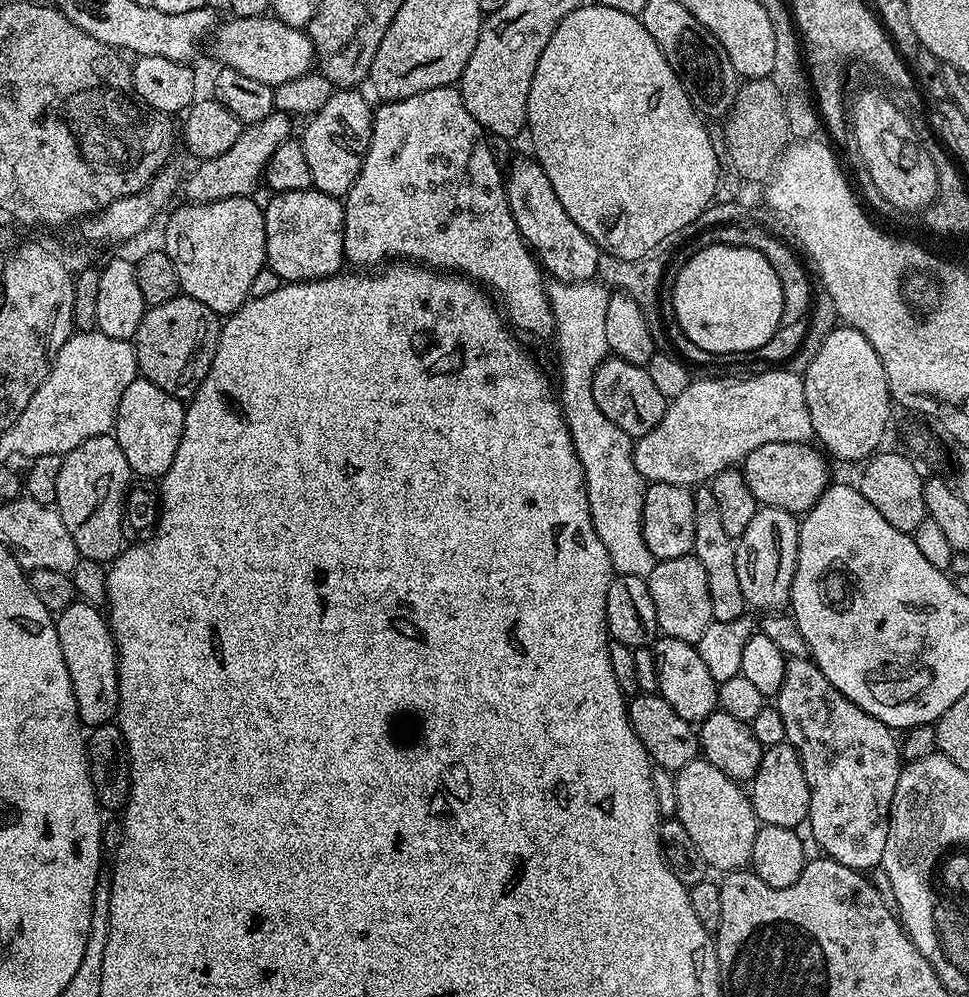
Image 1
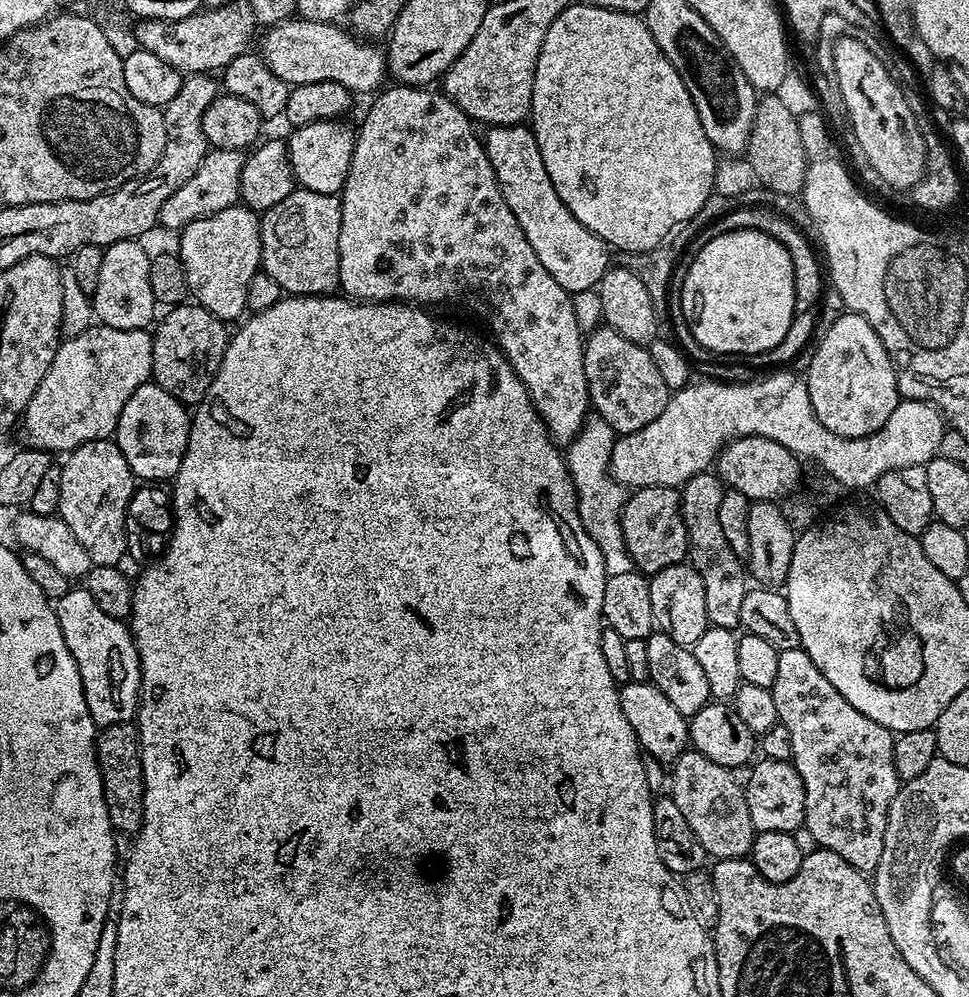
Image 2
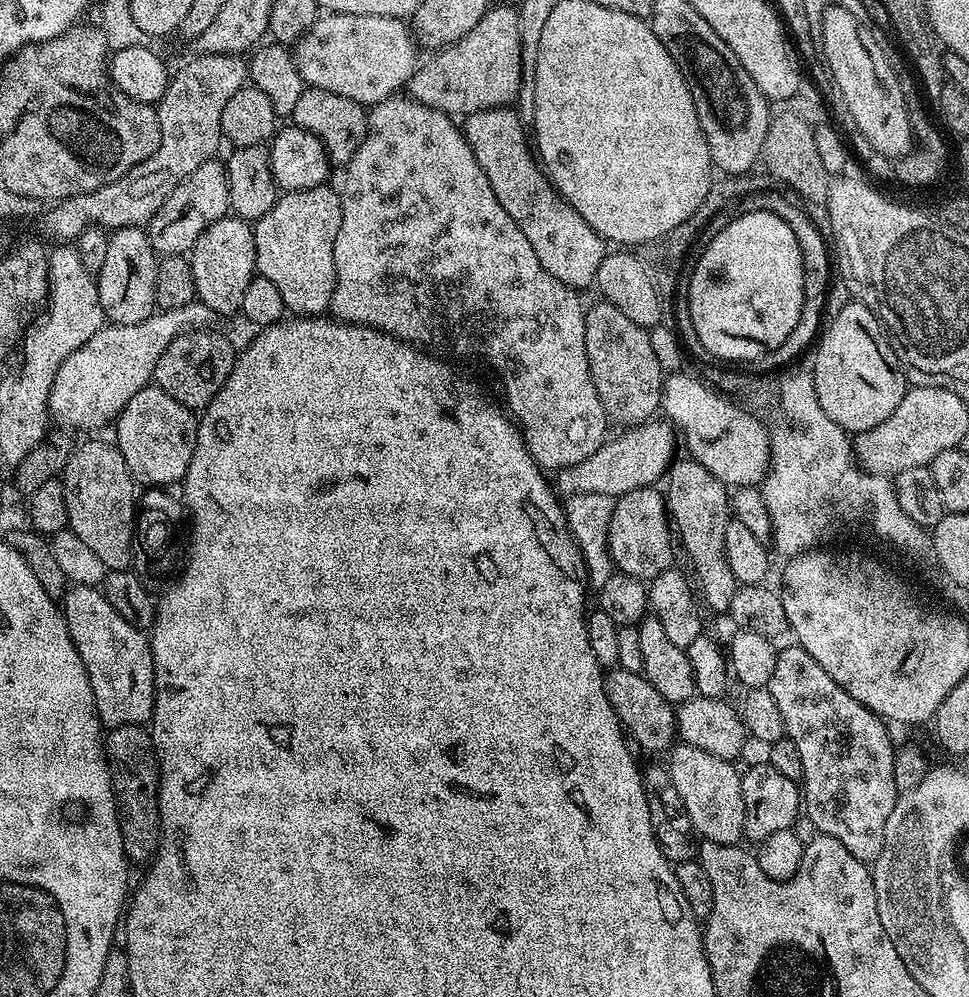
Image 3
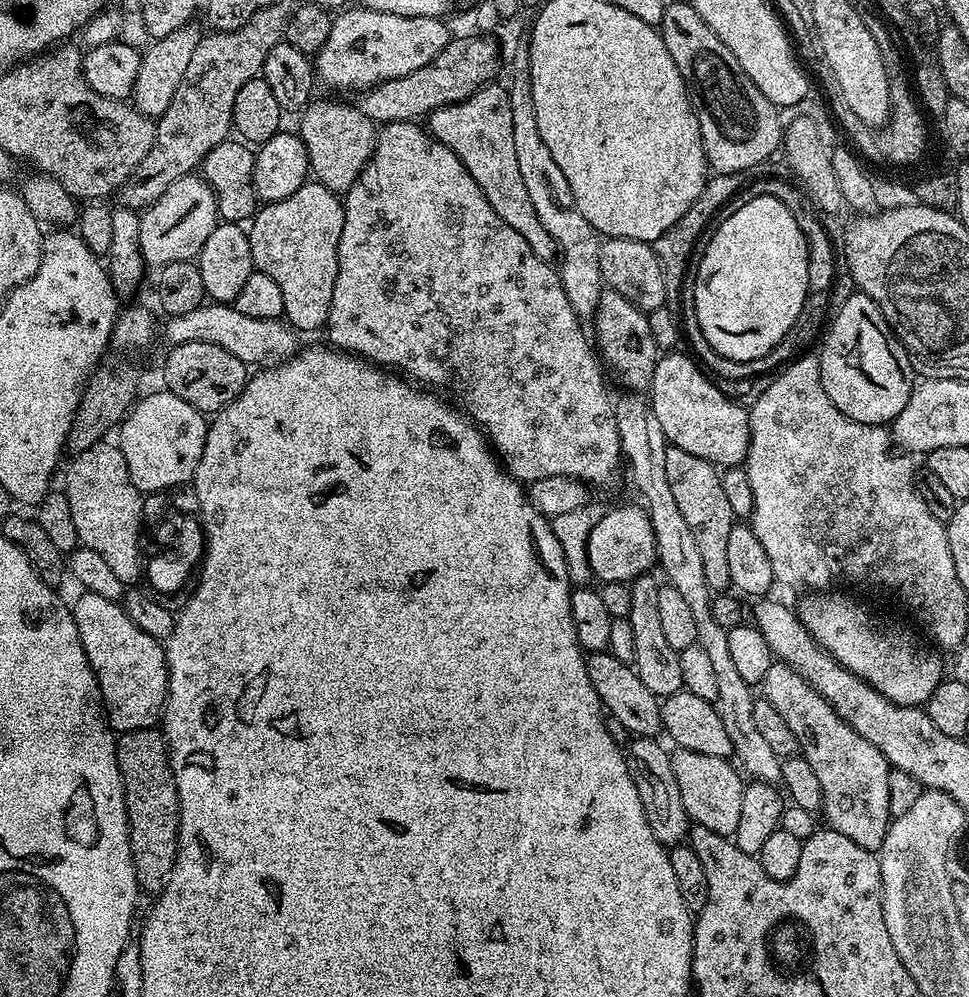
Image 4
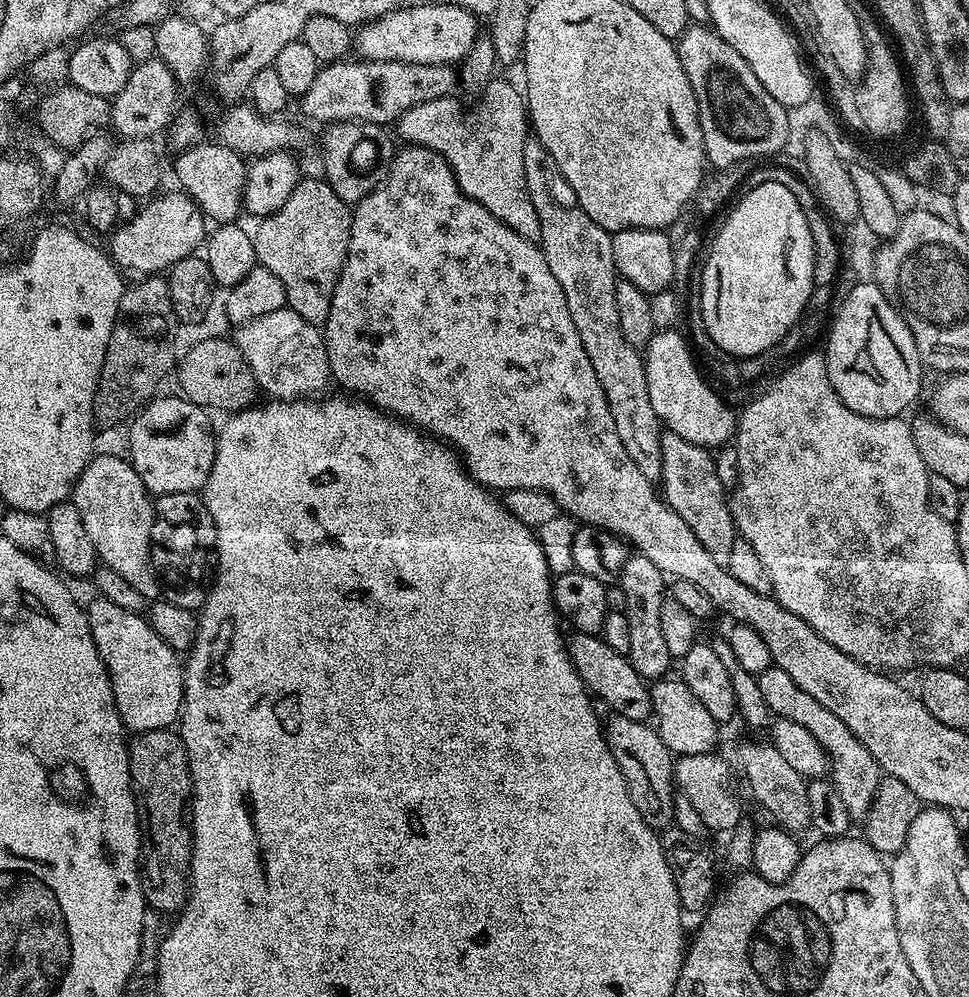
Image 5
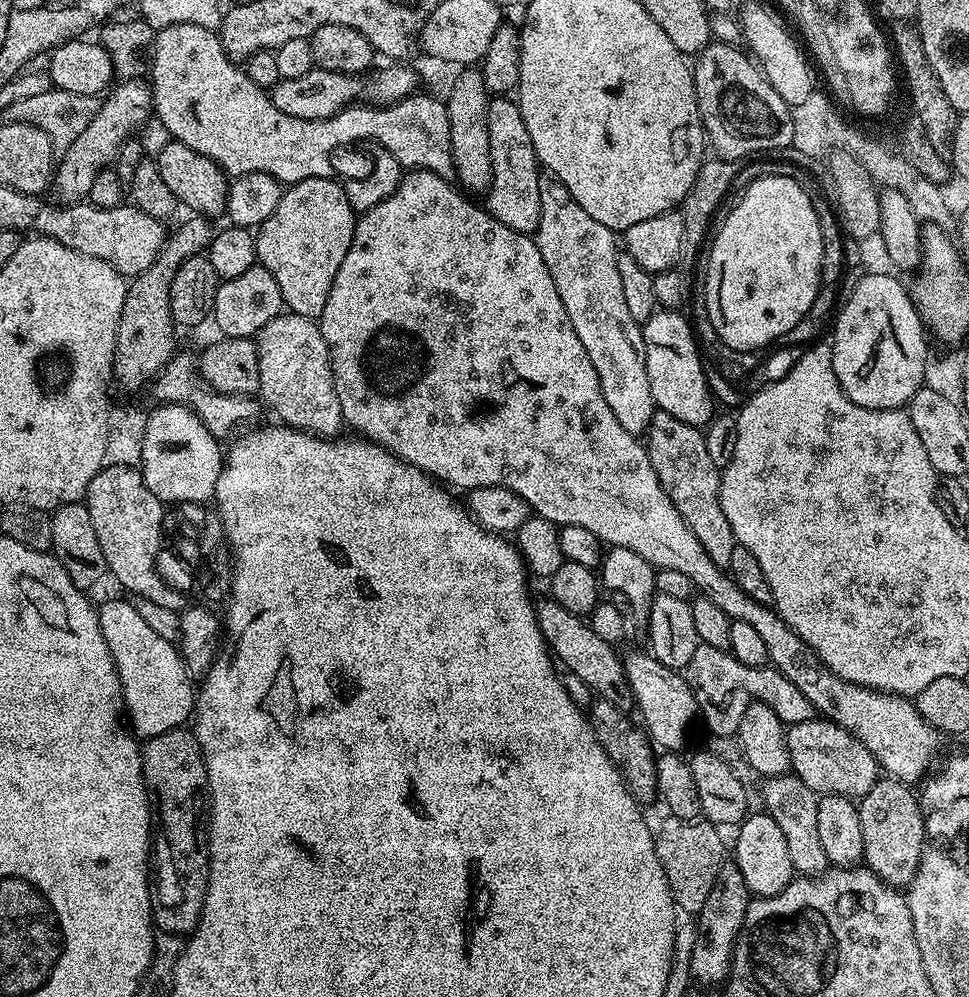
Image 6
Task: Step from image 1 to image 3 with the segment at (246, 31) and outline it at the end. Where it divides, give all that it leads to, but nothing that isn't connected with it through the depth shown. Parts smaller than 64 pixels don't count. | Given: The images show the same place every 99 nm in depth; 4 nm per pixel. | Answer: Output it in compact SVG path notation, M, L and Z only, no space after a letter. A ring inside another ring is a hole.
M366 14L321 15L314 26L294 46L294 59L298 74L302 74L305 85L318 90L330 90L330 94L342 94L354 102L371 106L389 100L407 85L416 73L418 41L409 25L398 16L367 16Z

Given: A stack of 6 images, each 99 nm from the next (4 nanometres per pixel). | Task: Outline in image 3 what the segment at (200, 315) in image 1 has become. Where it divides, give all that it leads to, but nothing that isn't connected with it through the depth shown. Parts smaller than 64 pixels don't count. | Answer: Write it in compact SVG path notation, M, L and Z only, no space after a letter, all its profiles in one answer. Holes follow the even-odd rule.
M212 330L183 332L181 336L174 338L158 358L154 377L155 387L193 410L207 408L218 390L222 390L226 378L230 378L230 370L234 370L238 355L238 348L222 333L208 331Z

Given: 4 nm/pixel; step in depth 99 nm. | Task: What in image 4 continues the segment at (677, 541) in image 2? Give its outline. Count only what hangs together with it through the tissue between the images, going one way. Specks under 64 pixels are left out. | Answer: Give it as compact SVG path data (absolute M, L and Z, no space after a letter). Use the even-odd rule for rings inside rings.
M624 504L621 508L609 507L590 532L588 557L592 575L597 581L623 584L649 575L657 567L656 535L652 519L648 517L647 508L636 504Z

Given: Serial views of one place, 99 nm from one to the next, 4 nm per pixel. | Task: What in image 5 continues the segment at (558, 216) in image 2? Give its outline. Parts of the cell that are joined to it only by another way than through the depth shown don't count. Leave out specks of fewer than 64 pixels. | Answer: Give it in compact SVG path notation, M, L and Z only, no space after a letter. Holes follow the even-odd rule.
M493 78L479 89L478 94L480 97L469 112L456 101L455 95L434 98L434 102L422 102L400 116L394 125L394 131L404 139L405 145L417 144L437 152L450 166L460 189L470 198L474 198L474 202L486 206L486 210L490 210L494 218L510 226L514 234L522 234L522 238L533 242L539 241L538 214L534 214L530 190L526 190L526 169L522 167L522 150L530 132L525 93L521 89L519 92L508 80Z

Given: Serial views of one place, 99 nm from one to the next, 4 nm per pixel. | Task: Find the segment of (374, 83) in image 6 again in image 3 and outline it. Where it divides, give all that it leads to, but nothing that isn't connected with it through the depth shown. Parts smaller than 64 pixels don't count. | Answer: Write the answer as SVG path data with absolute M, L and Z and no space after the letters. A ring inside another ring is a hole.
M493 6L488 13L466 34L461 40L452 44L445 44L428 61L421 63L416 73L408 79L406 92L411 99L419 104L425 104L431 108L437 108L445 112L447 116L460 118L470 114L478 114L478 110L490 110L491 108L507 108L515 105L516 96L520 93L520 79L522 78L522 66L520 65L520 39L518 38L517 9L499 8Z

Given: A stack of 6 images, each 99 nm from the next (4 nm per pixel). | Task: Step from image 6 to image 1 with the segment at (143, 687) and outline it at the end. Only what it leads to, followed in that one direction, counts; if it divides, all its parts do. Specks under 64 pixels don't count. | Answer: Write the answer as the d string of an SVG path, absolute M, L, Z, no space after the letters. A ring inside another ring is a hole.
M75 599L66 610L55 617L58 630L58 646L62 646L62 662L66 662L66 670L70 670L70 682L74 686L74 698L78 706L81 725L91 730L111 724L120 710L120 679L118 678L118 660L116 658L116 639L112 627L108 625L107 615L97 605L87 600Z

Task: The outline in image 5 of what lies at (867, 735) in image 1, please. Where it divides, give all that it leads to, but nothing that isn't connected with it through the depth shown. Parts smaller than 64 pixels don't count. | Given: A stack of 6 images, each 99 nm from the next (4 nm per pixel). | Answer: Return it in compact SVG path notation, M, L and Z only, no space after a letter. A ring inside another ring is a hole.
M775 666L768 668L759 676L758 683L763 695L768 692L765 696L766 702L772 700L768 710L773 717L798 722L798 726L810 730L810 734L818 738L818 742L828 754L832 785L838 790L838 798L842 798L846 810L850 810L854 818L867 816L882 779L874 754L870 754L870 750L866 750L866 746L858 742L858 738L850 730L850 726L846 726L846 722L841 722L835 714L830 714L830 710L826 710L822 702L810 698L810 694L806 694L806 690L802 690L802 686L798 686L798 682L794 682L794 678L786 674L786 670Z

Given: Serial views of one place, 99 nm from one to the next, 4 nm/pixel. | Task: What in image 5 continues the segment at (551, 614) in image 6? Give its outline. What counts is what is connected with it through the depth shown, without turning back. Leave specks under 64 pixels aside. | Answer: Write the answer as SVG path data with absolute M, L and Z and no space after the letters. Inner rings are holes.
M576 632L567 641L570 662L582 678L585 688L595 698L611 706L615 715L647 721L652 716L652 694L649 685L640 677L638 670L627 656L618 654L606 646L599 635L590 632Z

